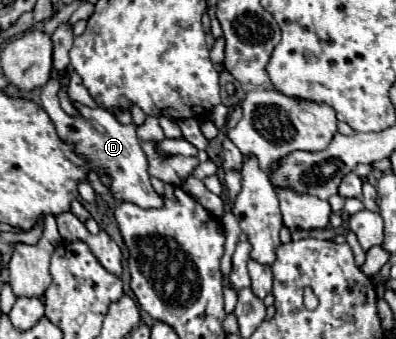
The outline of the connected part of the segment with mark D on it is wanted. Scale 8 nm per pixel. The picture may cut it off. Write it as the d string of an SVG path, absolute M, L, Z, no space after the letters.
M49 80L43 88L41 88L41 106L43 110L49 114L51 122L55 124L59 136L63 140L73 142L75 152L85 158L93 168L97 168L99 172L105 172L111 176L111 194L119 200L127 200L133 202L141 208L157 208L163 204L163 198L159 194L155 194L151 182L149 182L149 172L147 172L147 158L139 146L139 138L135 134L136 126L132 124L119 124L111 112L103 110L103 108L87 108L75 102L77 110L81 112L79 116L69 116L63 112L63 108L59 106L59 82L57 80Z

